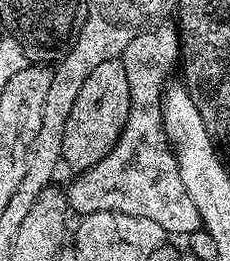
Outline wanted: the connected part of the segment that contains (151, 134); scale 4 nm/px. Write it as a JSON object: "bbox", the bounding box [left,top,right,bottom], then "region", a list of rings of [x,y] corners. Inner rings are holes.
{"bbox":[65,25,199,237],"region":[[[166,25],[143,31],[122,50],[120,58],[124,73],[128,73],[130,90],[128,121],[113,149],[99,163],[92,165],[92,169],[75,174],[65,192],[69,210],[78,211],[79,216],[91,215],[94,211],[119,211],[156,221],[167,236],[185,237],[199,230],[198,210],[196,201],[192,201],[180,179],[176,157],[162,127],[166,70],[179,66],[180,32],[177,26],[162,26]]]}

